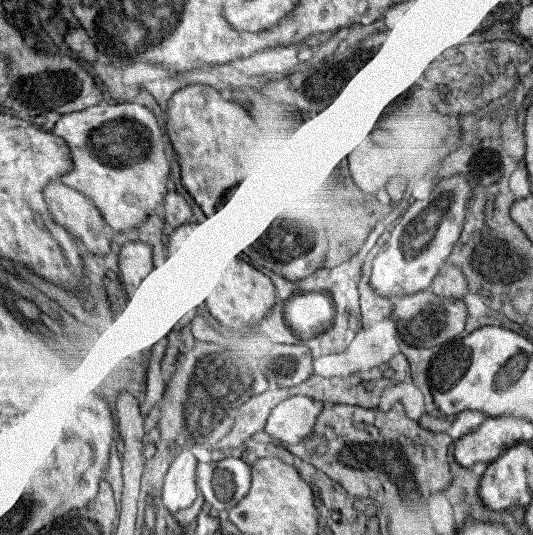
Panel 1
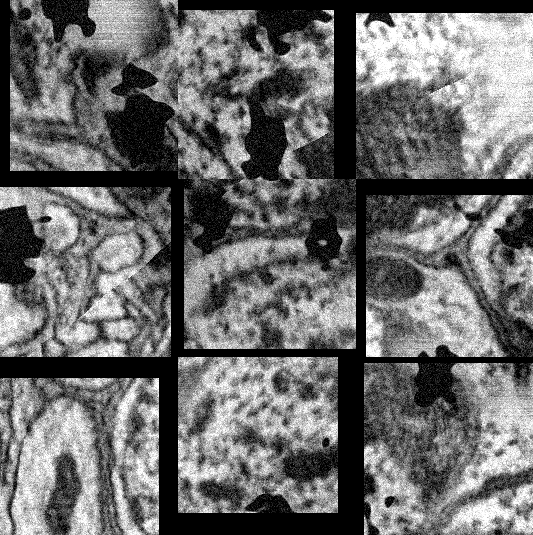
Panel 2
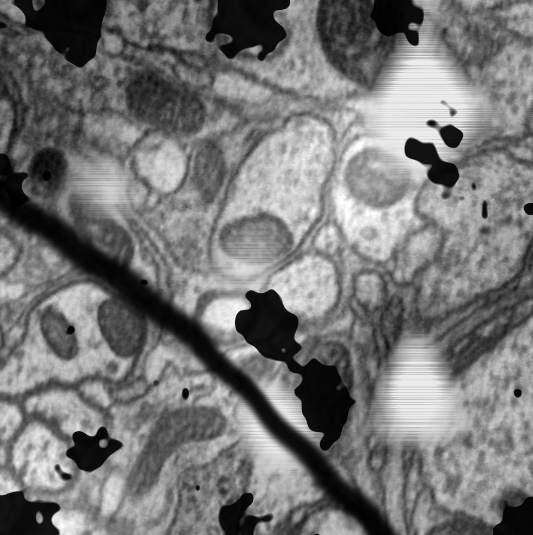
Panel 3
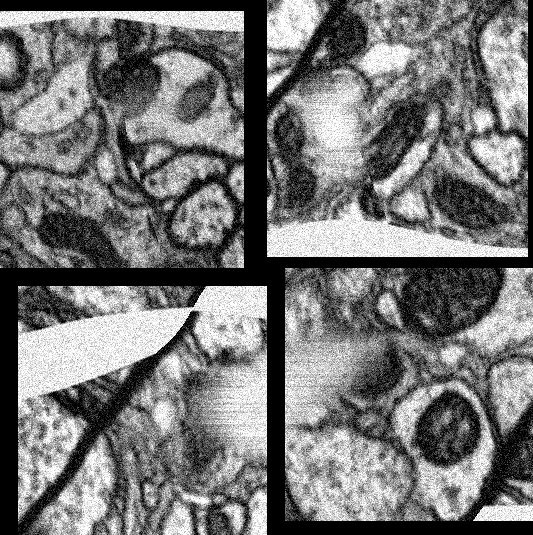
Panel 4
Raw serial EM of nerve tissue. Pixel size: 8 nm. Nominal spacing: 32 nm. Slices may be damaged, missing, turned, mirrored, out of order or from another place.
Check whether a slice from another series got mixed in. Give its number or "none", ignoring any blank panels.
2

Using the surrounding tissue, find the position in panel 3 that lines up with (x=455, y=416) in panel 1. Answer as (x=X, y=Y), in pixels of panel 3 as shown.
(x=109, y=382)

